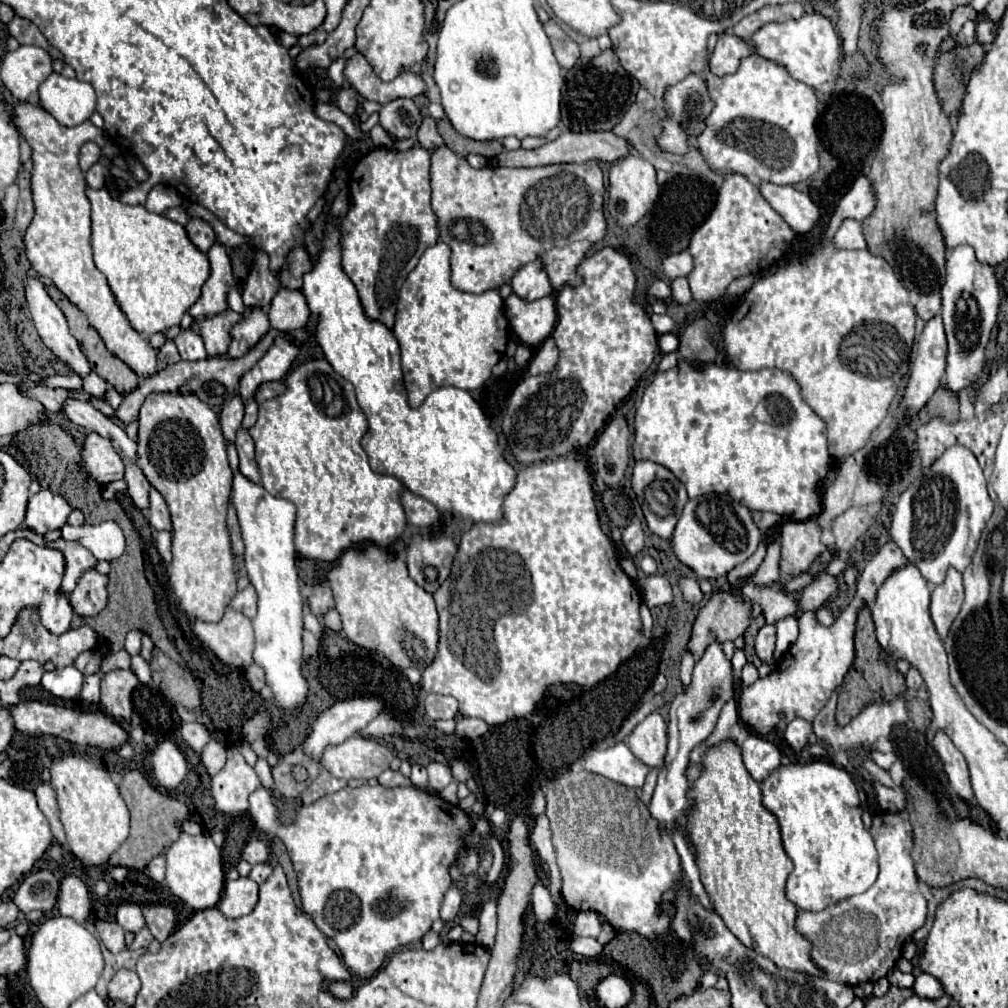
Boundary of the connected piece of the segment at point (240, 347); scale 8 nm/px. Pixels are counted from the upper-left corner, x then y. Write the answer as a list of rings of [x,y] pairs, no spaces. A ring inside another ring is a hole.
[[[262,308],[244,314],[244,320],[238,322],[232,330],[232,342],[228,348],[230,358],[244,356],[266,332],[270,330],[268,314]]]

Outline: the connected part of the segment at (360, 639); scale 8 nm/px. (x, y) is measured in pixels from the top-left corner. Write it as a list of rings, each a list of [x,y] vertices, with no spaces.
[[[360,546],[346,550],[338,562],[334,564],[334,568],[328,572],[328,582],[334,594],[334,602],[336,602],[336,610],[342,616],[342,632],[346,634],[348,640],[352,640],[354,644],[382,654],[384,658],[388,658],[396,668],[418,668],[420,672],[424,668],[428,668],[428,664],[432,664],[434,656],[436,656],[436,648],[438,648],[438,612],[436,612],[436,602],[432,598],[432,594],[428,594],[424,588],[420,588],[410,576],[408,576],[408,568],[404,562],[398,562],[388,550],[380,548],[380,546],[364,546],[364,550]]]

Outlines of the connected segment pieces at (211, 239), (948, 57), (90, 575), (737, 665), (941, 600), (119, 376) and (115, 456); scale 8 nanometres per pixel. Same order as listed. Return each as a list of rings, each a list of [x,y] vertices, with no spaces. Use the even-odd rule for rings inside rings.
[[[190,218],[190,222],[186,224],[186,230],[188,230],[188,236],[190,240],[196,244],[198,250],[202,252],[208,252],[208,248],[216,242],[216,232],[212,230],[212,226],[202,220],[202,218]]]
[[[972,42],[964,46],[954,46],[948,54],[942,54],[936,60],[934,86],[946,116],[956,118],[960,114],[966,84],[972,78],[972,72],[982,64],[984,56],[986,56],[984,44]]]
[[[94,568],[86,570],[80,576],[74,592],[68,596],[74,612],[78,616],[84,616],[84,618],[96,616],[106,606],[106,600],[108,600],[106,584],[108,584],[108,578],[104,574],[96,572]]]
[[[737,650],[731,660],[733,677],[735,680],[739,680],[743,667],[747,664],[747,659],[743,650]]]
[[[948,568],[946,580],[932,590],[932,620],[940,634],[940,638],[946,638],[952,620],[958,616],[964,602],[964,586],[962,586],[962,574],[956,568]]]
[[[48,284],[46,286],[46,290],[48,290],[48,294],[50,294],[50,298],[58,304],[58,308],[64,312],[64,316],[66,316],[66,320],[68,320],[68,326],[70,326],[70,332],[72,332],[72,336],[78,340],[78,344],[80,344],[80,350],[84,352],[84,356],[88,358],[88,362],[90,362],[90,366],[92,366],[92,370],[100,376],[100,378],[104,378],[110,386],[114,386],[122,396],[126,396],[128,392],[132,392],[136,386],[138,386],[138,376],[122,362],[122,360],[118,360],[112,352],[108,352],[108,348],[104,346],[104,342],[102,342],[102,338],[98,336],[98,332],[88,324],[88,320],[86,320],[86,316],[78,310],[78,306],[74,306],[54,284]]]
[[[88,434],[82,450],[86,472],[100,484],[108,484],[124,478],[124,462],[120,454],[112,448],[108,438],[98,434]]]

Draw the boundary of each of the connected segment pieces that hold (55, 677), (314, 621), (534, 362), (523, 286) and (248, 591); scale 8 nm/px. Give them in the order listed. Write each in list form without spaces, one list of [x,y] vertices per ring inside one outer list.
[[[68,666],[68,668],[56,668],[52,672],[44,672],[40,684],[50,694],[64,700],[72,700],[80,696],[82,682],[84,682],[84,674],[78,668]]]
[[[303,601],[303,620],[305,629],[312,632],[316,637],[321,638],[324,632],[324,626],[321,622],[311,613],[308,603]]]
[[[546,338],[546,342],[540,348],[536,348],[536,354],[528,364],[528,374],[540,376],[540,374],[552,372],[556,362],[558,362],[558,346],[552,338]]]
[[[530,262],[522,270],[518,270],[510,282],[510,288],[522,300],[538,300],[552,294],[548,274],[540,266],[540,262]]]
[[[252,584],[246,586],[242,592],[238,592],[236,598],[230,602],[230,606],[252,620],[256,616],[256,590],[252,588]]]

